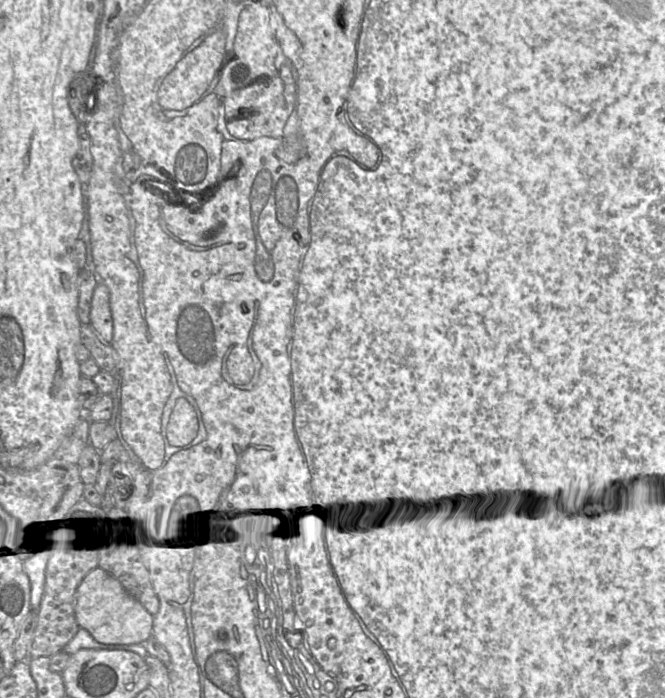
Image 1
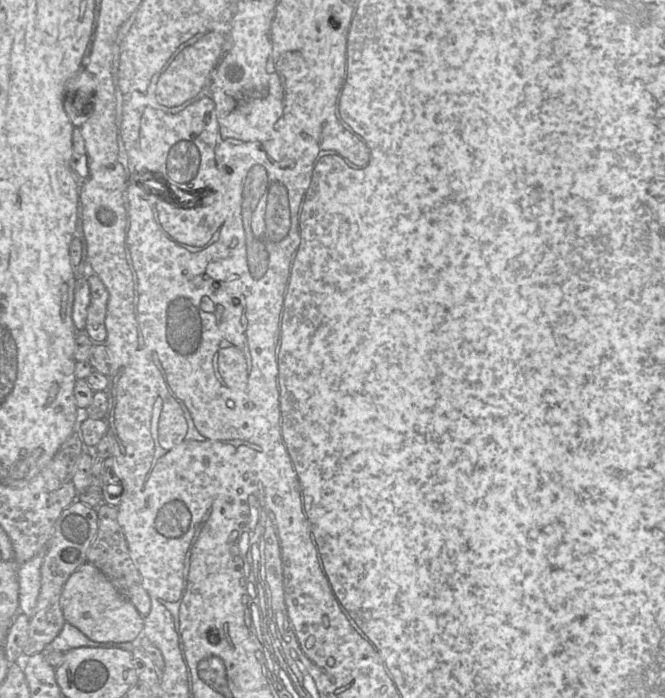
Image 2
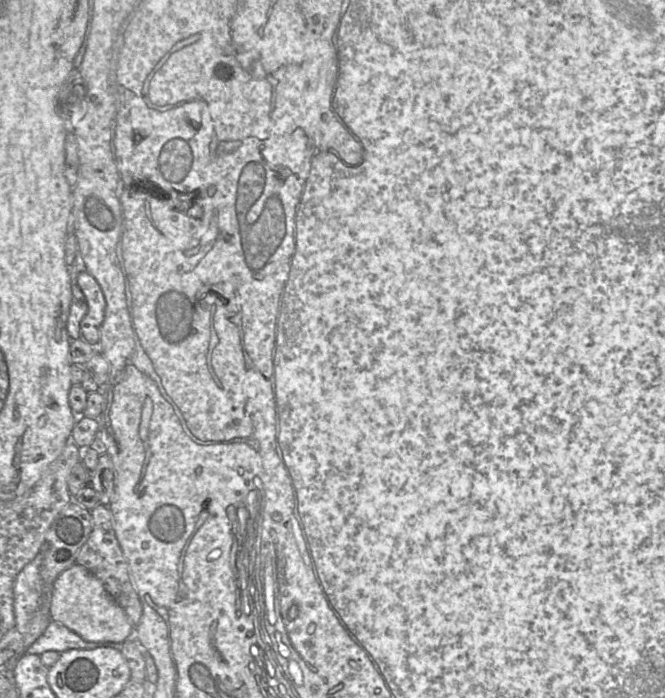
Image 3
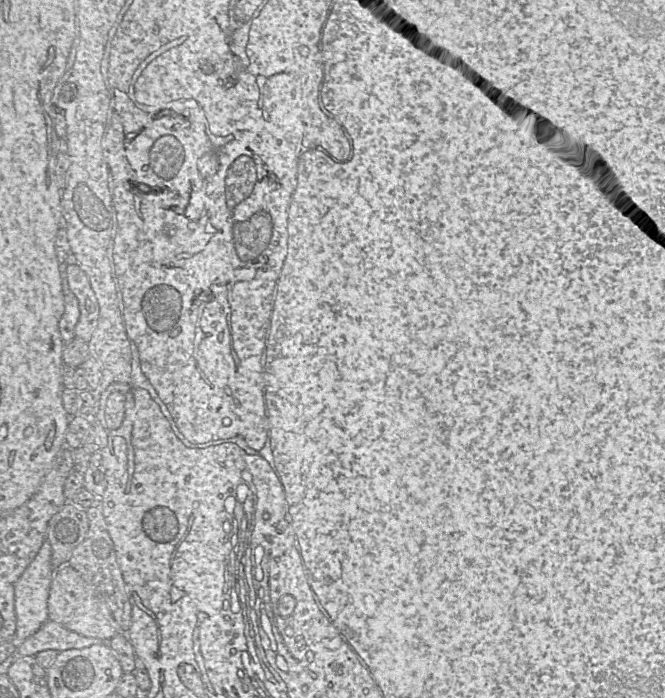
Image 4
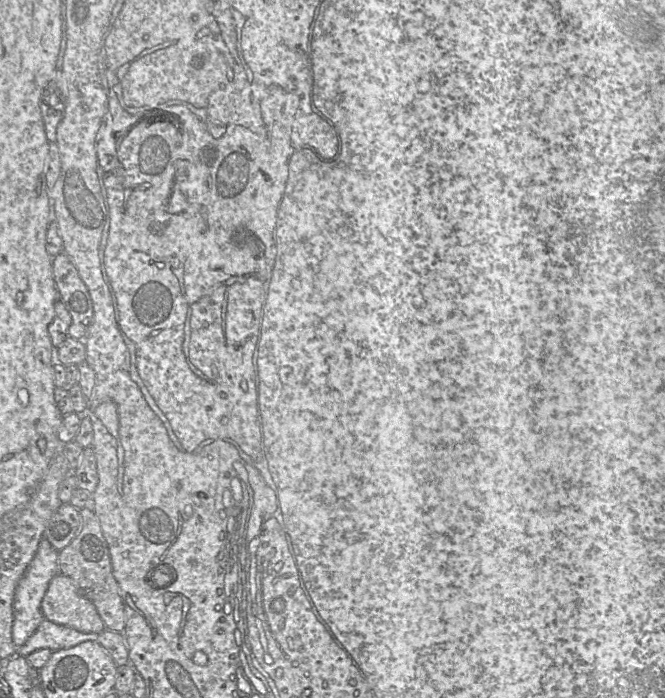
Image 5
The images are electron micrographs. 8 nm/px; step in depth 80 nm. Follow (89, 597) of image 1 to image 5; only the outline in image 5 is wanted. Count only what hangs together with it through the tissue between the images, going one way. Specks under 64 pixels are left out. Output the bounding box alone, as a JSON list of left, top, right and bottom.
[41,573,106,634]

